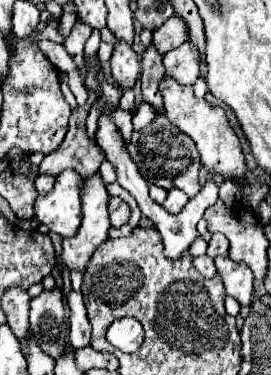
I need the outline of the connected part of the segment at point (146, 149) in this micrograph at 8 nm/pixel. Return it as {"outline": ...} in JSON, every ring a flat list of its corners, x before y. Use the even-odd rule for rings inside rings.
{"outline":[[163,112,147,128,143,128,141,132,133,132,133,138,129,144,129,154,149,184,161,186,165,190,179,188,189,198,193,198,199,192,199,188,201,188,201,184,199,184,201,162,199,162,199,152,195,148,195,142,187,134,183,134,179,128,175,128,165,118]]}

